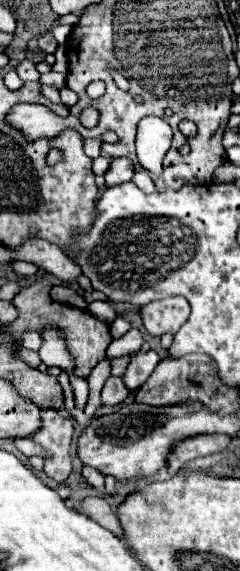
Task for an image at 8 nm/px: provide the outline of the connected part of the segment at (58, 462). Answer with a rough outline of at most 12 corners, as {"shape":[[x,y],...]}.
{"shape":[[42,410],[32,440],[50,452],[46,476],[60,484],[72,472],[70,418]]}

